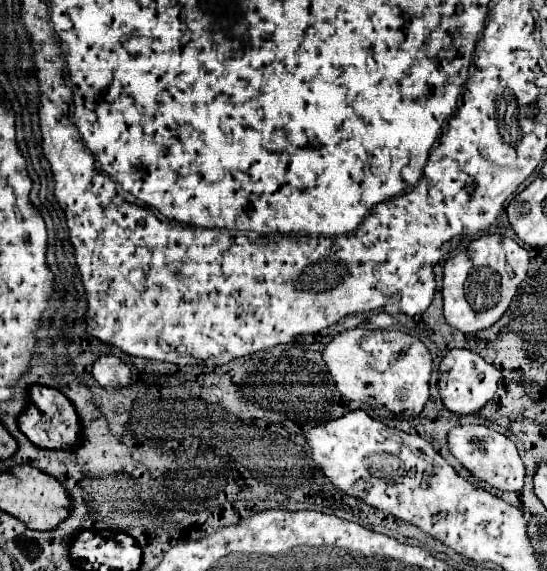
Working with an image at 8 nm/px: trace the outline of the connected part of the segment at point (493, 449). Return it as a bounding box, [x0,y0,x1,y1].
[449,425,525,491]

